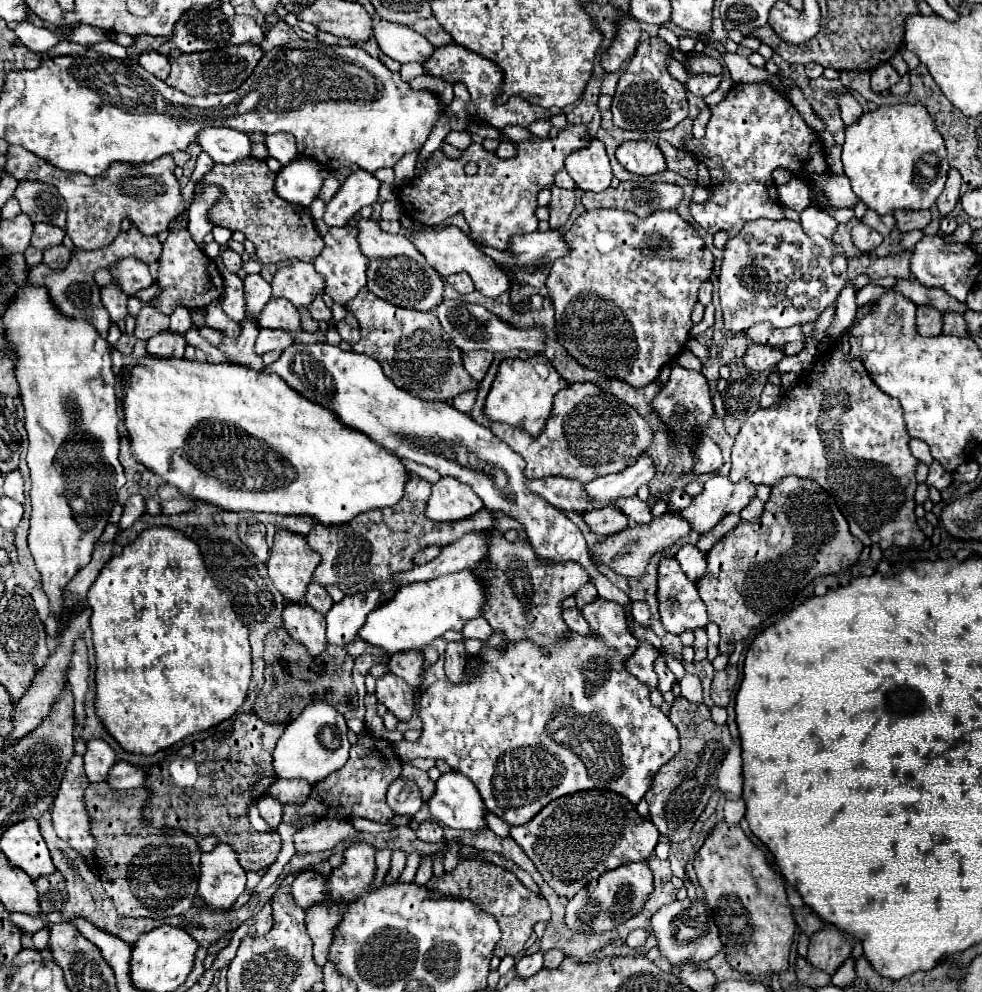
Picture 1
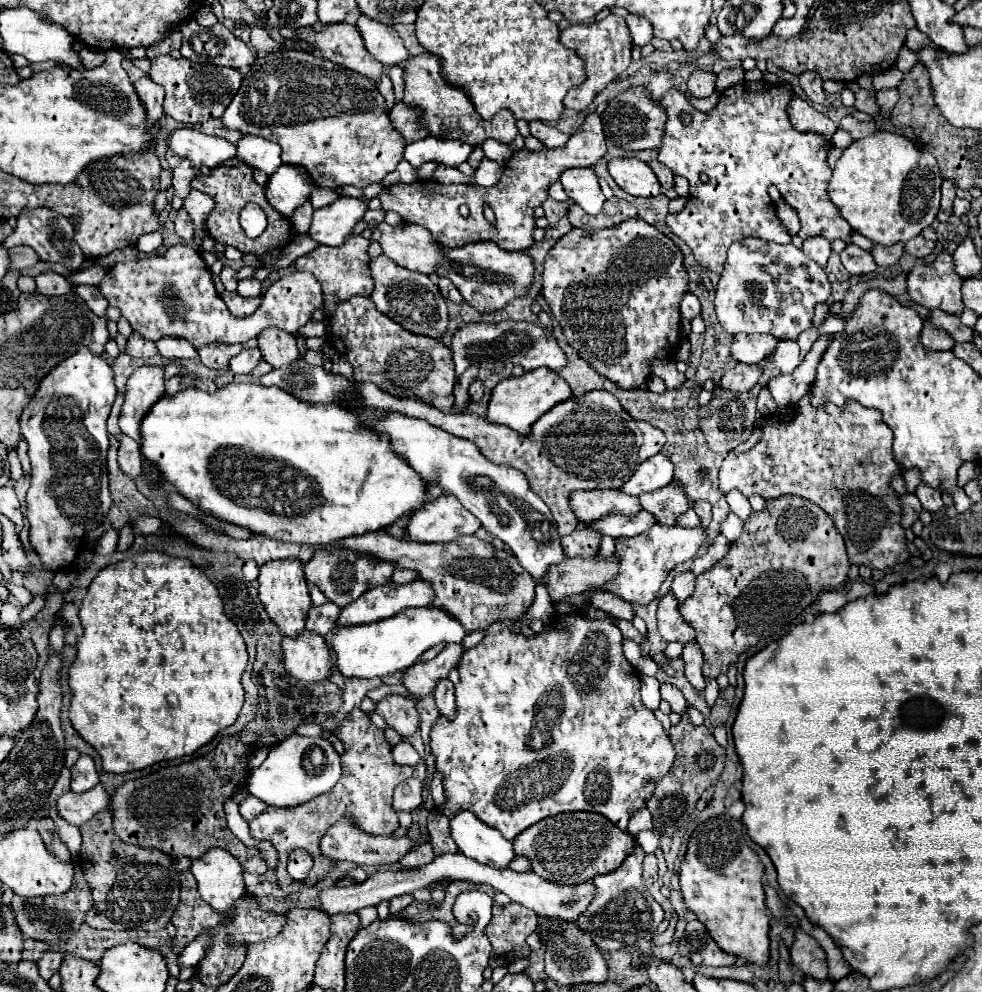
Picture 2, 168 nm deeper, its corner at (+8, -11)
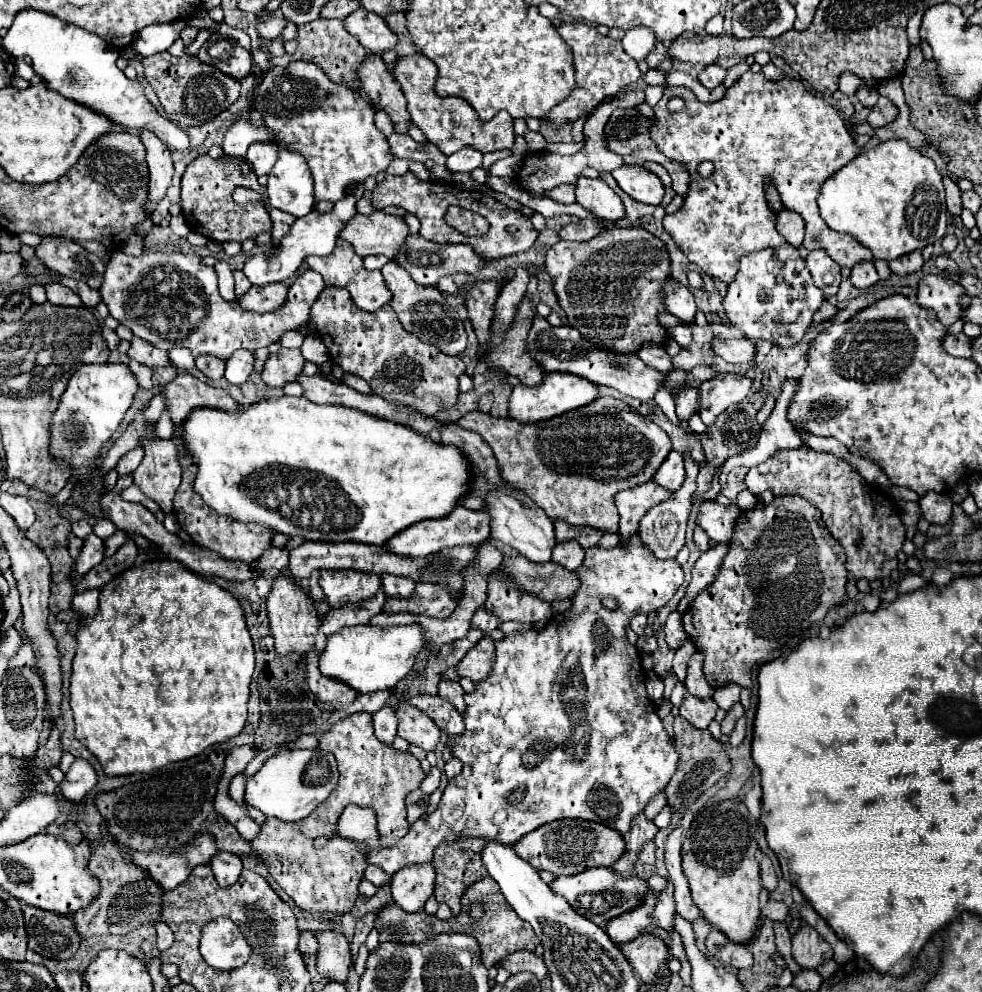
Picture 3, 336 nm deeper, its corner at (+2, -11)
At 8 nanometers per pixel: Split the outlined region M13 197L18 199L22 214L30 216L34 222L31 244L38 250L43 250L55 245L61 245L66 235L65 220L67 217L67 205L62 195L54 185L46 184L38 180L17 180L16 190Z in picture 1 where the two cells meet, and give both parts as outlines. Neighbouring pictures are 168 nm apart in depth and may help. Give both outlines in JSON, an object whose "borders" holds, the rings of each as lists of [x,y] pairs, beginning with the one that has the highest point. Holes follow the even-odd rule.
{"borders":[[[[17,180],[17,186],[13,193],[13,197],[18,199],[17,201],[22,209],[22,214],[29,215],[34,224],[38,222],[52,223],[65,230],[67,205],[54,185],[46,184],[38,180]]],[[[38,222],[34,224],[31,244],[38,250],[61,245],[66,235],[65,230],[52,223]]]]}

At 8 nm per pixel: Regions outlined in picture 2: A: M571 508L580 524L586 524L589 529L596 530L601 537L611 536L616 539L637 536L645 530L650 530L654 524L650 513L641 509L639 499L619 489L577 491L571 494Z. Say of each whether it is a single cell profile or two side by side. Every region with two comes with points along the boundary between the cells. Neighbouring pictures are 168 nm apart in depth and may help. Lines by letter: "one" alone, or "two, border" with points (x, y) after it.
A: two, border (641, 509), (634, 515), (609, 514), (585, 523)

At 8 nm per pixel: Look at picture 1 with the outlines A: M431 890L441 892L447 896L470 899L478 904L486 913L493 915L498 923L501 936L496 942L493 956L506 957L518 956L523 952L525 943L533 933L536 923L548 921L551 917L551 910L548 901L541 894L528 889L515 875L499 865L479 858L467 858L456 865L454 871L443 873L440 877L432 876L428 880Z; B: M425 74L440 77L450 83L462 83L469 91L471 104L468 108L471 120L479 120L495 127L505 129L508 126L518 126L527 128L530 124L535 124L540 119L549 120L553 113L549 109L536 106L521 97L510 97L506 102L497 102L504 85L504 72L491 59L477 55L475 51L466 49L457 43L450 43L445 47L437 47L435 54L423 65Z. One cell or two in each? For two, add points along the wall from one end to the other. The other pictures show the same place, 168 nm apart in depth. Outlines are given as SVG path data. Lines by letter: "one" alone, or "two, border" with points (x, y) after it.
A: one
B: one

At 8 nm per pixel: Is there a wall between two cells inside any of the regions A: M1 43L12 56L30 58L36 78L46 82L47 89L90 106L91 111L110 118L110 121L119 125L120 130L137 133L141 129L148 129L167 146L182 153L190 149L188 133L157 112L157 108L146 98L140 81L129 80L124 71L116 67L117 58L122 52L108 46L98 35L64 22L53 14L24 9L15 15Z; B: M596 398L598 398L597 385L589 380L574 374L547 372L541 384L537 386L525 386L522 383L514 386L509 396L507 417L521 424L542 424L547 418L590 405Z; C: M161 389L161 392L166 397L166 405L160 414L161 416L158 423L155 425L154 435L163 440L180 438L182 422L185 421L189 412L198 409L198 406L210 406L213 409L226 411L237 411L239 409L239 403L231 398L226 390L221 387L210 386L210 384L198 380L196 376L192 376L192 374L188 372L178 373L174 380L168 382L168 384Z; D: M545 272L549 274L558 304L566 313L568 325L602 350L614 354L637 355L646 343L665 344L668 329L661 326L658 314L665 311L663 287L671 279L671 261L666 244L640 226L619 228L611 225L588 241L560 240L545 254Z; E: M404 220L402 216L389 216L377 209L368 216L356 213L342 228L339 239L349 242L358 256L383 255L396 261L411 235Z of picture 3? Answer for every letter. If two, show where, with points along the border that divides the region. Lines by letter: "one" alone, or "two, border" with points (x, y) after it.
A: one
B: one
C: two, border (165, 405), (173, 424), (174, 437)
D: one
E: one

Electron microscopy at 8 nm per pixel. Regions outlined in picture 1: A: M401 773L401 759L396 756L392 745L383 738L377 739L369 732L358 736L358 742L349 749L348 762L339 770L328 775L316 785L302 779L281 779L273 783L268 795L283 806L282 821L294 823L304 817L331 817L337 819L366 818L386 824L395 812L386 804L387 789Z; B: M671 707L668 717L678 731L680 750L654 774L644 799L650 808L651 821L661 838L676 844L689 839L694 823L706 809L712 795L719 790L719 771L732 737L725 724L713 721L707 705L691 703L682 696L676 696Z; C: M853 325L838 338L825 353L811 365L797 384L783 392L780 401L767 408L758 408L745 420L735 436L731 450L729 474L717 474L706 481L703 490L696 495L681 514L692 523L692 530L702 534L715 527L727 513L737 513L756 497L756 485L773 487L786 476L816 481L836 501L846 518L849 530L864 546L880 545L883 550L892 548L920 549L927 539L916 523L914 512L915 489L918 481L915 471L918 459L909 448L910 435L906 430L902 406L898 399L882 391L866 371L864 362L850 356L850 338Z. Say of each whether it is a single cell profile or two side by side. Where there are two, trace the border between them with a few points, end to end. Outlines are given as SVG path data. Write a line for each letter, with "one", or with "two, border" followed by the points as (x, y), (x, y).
A: two, border (313, 785), (309, 796), (300, 806), (284, 803), (282, 805)
B: one
C: two, border (729, 474), (728, 476), (733, 481), (738, 481), (744, 477), (755, 485)

